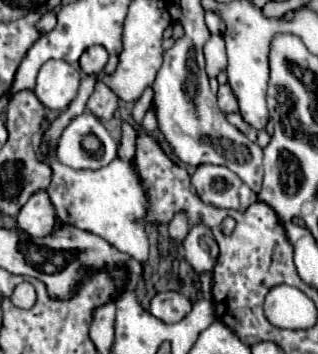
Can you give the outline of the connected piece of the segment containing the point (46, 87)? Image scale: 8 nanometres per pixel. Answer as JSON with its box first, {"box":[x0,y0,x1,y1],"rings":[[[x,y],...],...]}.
{"box":[33,60,81,110],"rings":[[[49,60],[37,74],[33,88],[39,102],[49,110],[65,110],[77,96],[81,74],[65,60]]]}

